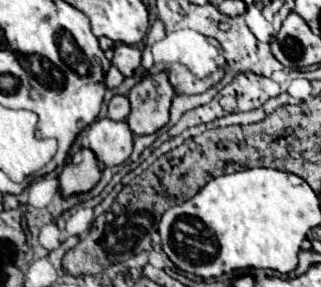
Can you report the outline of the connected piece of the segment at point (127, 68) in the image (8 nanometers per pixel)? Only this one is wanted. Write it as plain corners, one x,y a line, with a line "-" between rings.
117,43
115,45
115,55
113,55
113,65
125,75
125,77
131,77
133,71
139,67
141,63
141,51
137,47
131,47
131,45
123,45
123,43

